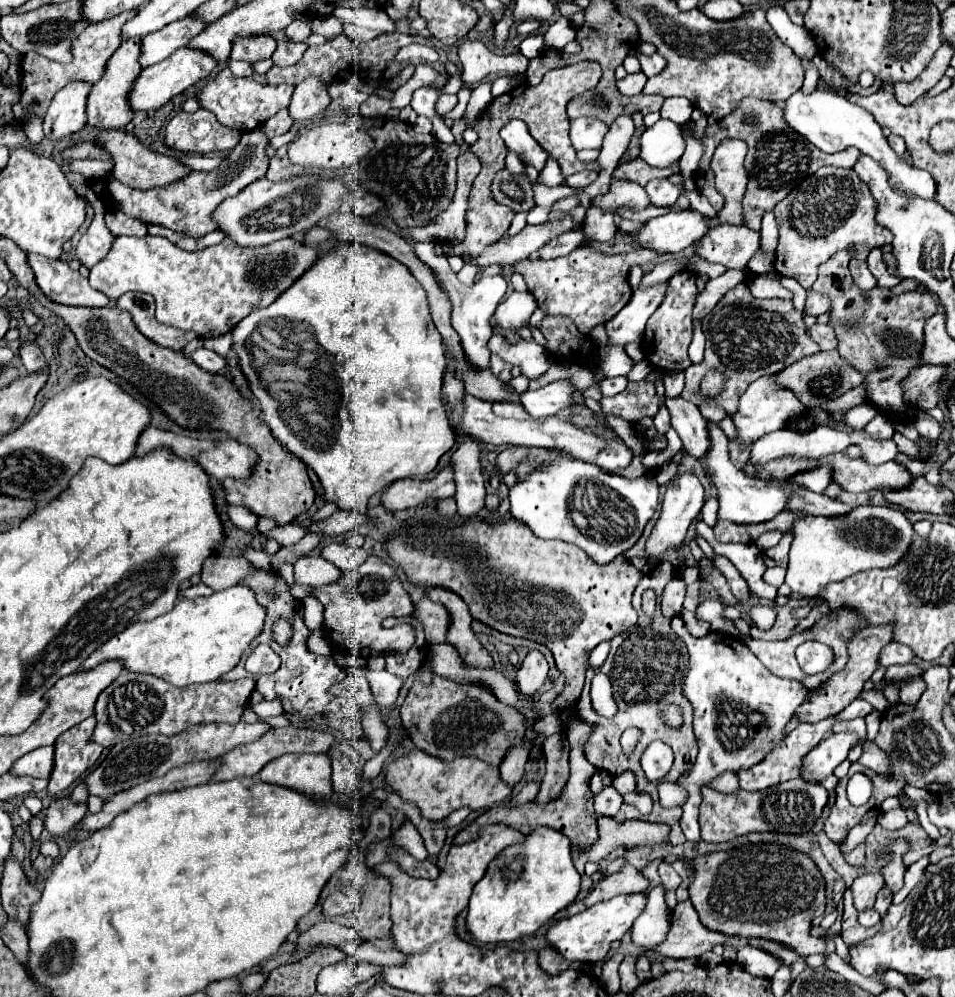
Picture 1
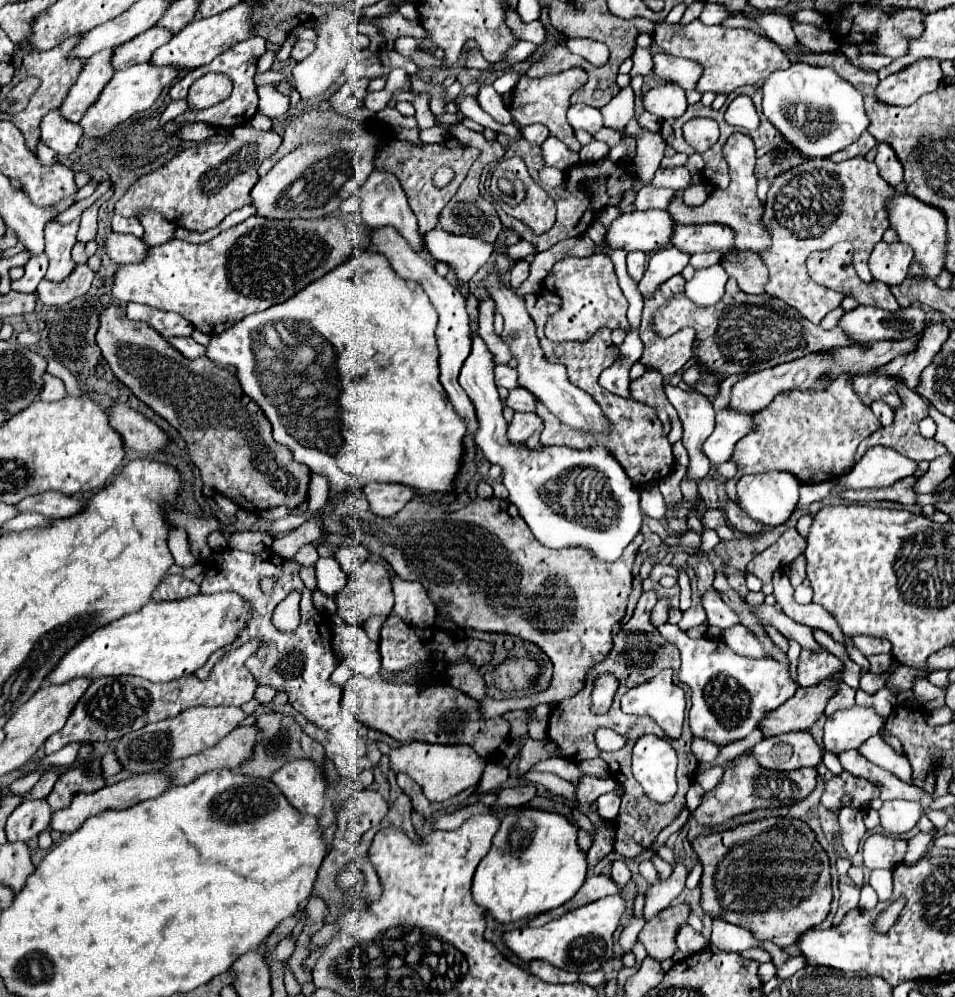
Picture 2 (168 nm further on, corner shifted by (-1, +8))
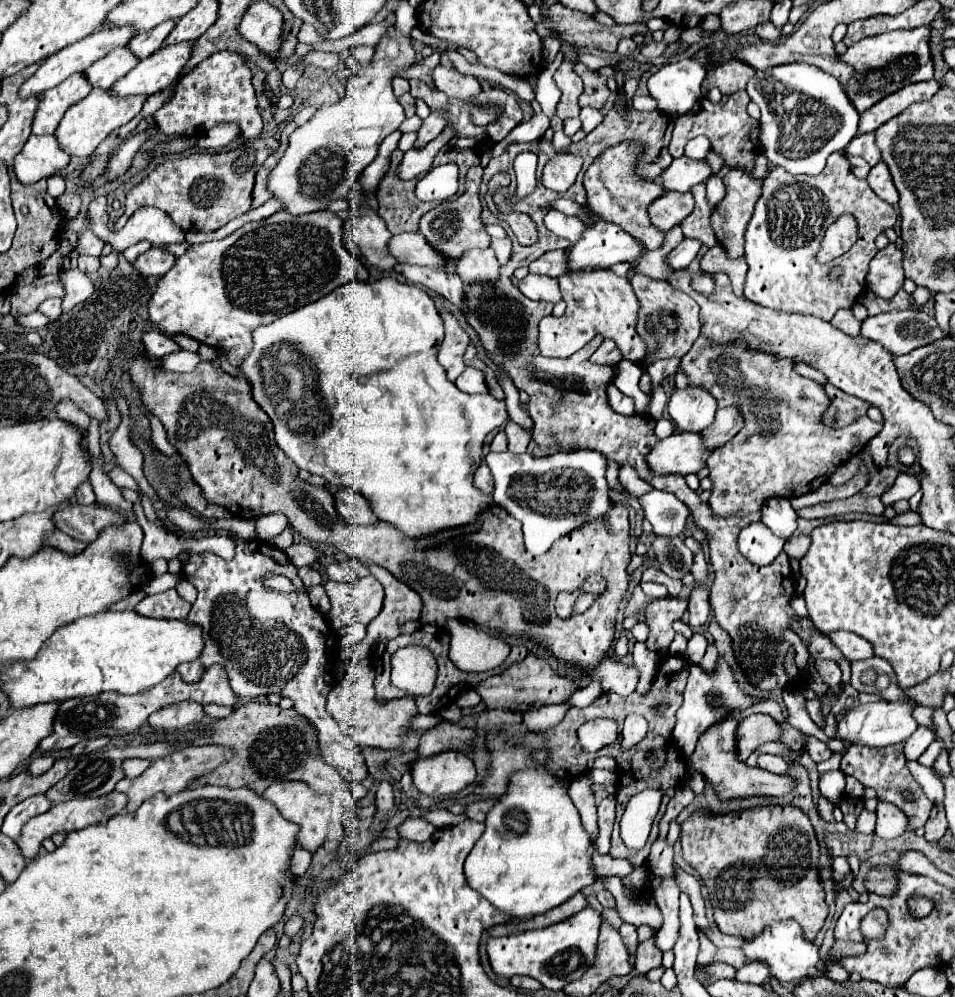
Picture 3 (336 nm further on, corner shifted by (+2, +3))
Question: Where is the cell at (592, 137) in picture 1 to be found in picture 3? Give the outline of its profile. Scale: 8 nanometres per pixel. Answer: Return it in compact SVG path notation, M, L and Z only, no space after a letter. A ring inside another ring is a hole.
M581 108L579 118L581 118L581 122L583 122L583 130L585 130L585 132L591 132L595 126L601 124L603 112L597 110L597 108Z

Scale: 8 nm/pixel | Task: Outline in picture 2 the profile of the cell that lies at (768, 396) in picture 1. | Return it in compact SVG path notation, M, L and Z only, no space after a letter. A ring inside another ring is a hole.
M722 409L716 413L716 429L714 433L704 441L702 451L712 463L726 463L732 459L734 445L754 429L754 417L752 413L734 413L732 409Z

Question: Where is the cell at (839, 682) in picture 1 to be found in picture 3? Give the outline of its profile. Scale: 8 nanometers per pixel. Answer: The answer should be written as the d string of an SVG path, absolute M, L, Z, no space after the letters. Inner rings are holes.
M751 714L749 718L741 720L735 732L739 746L739 760L745 762L759 746L777 740L779 734L781 734L779 724L767 714Z

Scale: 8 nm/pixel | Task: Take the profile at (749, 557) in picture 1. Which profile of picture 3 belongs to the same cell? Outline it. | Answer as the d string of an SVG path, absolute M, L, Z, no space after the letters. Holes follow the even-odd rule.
M806 700L805 708L809 713L813 722L821 729L824 729L826 725L825 717L822 715L822 704L816 700Z

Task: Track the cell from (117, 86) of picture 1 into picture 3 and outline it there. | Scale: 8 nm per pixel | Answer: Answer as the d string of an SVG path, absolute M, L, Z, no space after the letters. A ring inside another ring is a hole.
M73 74L57 88L43 92L33 118L33 134L53 134L67 108L83 100L89 92L91 84L83 74Z

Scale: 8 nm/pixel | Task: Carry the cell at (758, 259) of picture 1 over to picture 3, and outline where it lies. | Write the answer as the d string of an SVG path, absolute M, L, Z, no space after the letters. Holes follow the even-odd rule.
M733 168L733 170L729 170L729 172L723 176L723 182L725 182L725 186L727 186L727 196L717 204L717 208L715 208L713 216L711 216L711 226L713 226L713 230L715 230L715 234L717 234L719 244L727 250L729 258L741 258L741 256L743 256L743 236L745 236L745 228L747 228L747 222L749 222L751 216L753 216L755 202L759 200L763 180L757 180L757 178L753 178L751 174Z

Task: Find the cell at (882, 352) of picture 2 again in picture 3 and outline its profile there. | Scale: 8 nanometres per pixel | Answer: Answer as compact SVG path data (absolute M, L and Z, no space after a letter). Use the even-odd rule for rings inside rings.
M735 406L719 408L713 424L707 426L705 430L701 430L699 436L707 448L715 450L715 448L723 446L725 442L729 442L741 430L741 426L743 426L743 418Z

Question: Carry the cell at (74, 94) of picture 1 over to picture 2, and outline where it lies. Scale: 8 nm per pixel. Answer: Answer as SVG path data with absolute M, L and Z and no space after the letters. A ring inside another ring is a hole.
M58 109L44 115L40 123L40 139L58 155L70 155L82 137L82 125L66 121Z

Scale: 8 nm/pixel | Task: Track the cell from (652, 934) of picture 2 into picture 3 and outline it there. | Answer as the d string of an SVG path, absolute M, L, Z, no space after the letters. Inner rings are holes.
M649 938L647 942L641 942L635 954L635 966L633 966L635 972L639 976L645 976L649 970L659 968L659 966L661 966L661 952L653 944L653 938Z

